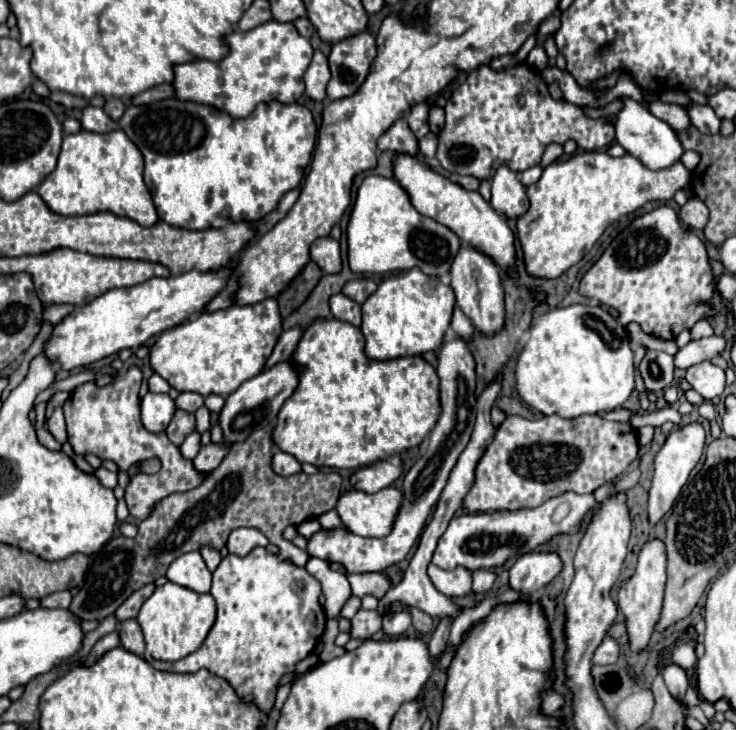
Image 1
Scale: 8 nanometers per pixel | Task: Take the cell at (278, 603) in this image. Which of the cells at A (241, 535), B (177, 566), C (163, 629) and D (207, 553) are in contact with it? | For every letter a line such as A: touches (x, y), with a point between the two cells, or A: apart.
A: touches (248, 553)
B: touches (211, 582)
C: touches (203, 640)
D: touches (218, 565)

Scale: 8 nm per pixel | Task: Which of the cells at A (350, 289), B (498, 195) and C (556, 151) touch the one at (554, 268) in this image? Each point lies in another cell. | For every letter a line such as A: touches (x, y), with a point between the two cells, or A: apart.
A: apart
B: touches (529, 204)
C: touches (553, 161)

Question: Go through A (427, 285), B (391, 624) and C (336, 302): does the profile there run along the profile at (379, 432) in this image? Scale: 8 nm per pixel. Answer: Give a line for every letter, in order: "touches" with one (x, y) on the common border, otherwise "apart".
A: touches (380, 359)
B: apart
C: touches (346, 322)

